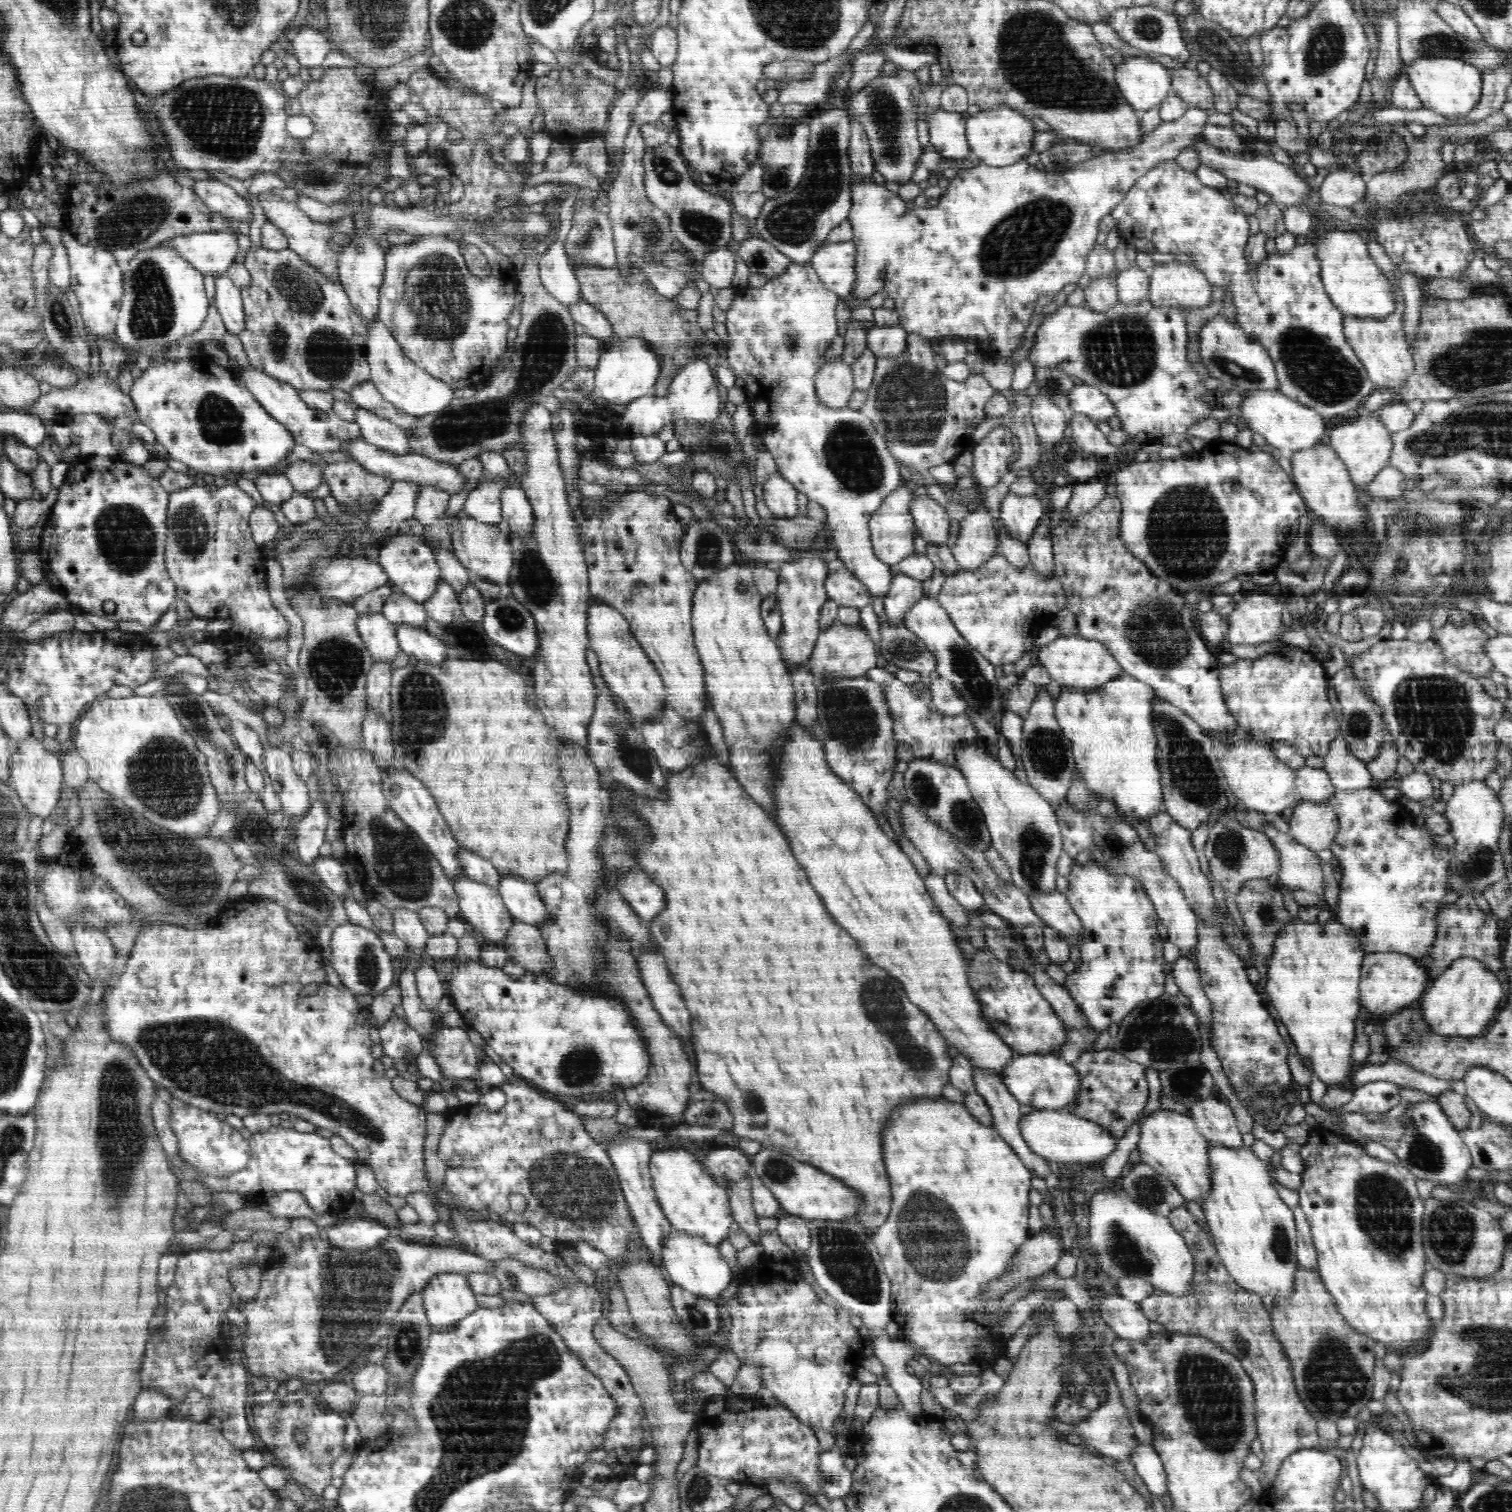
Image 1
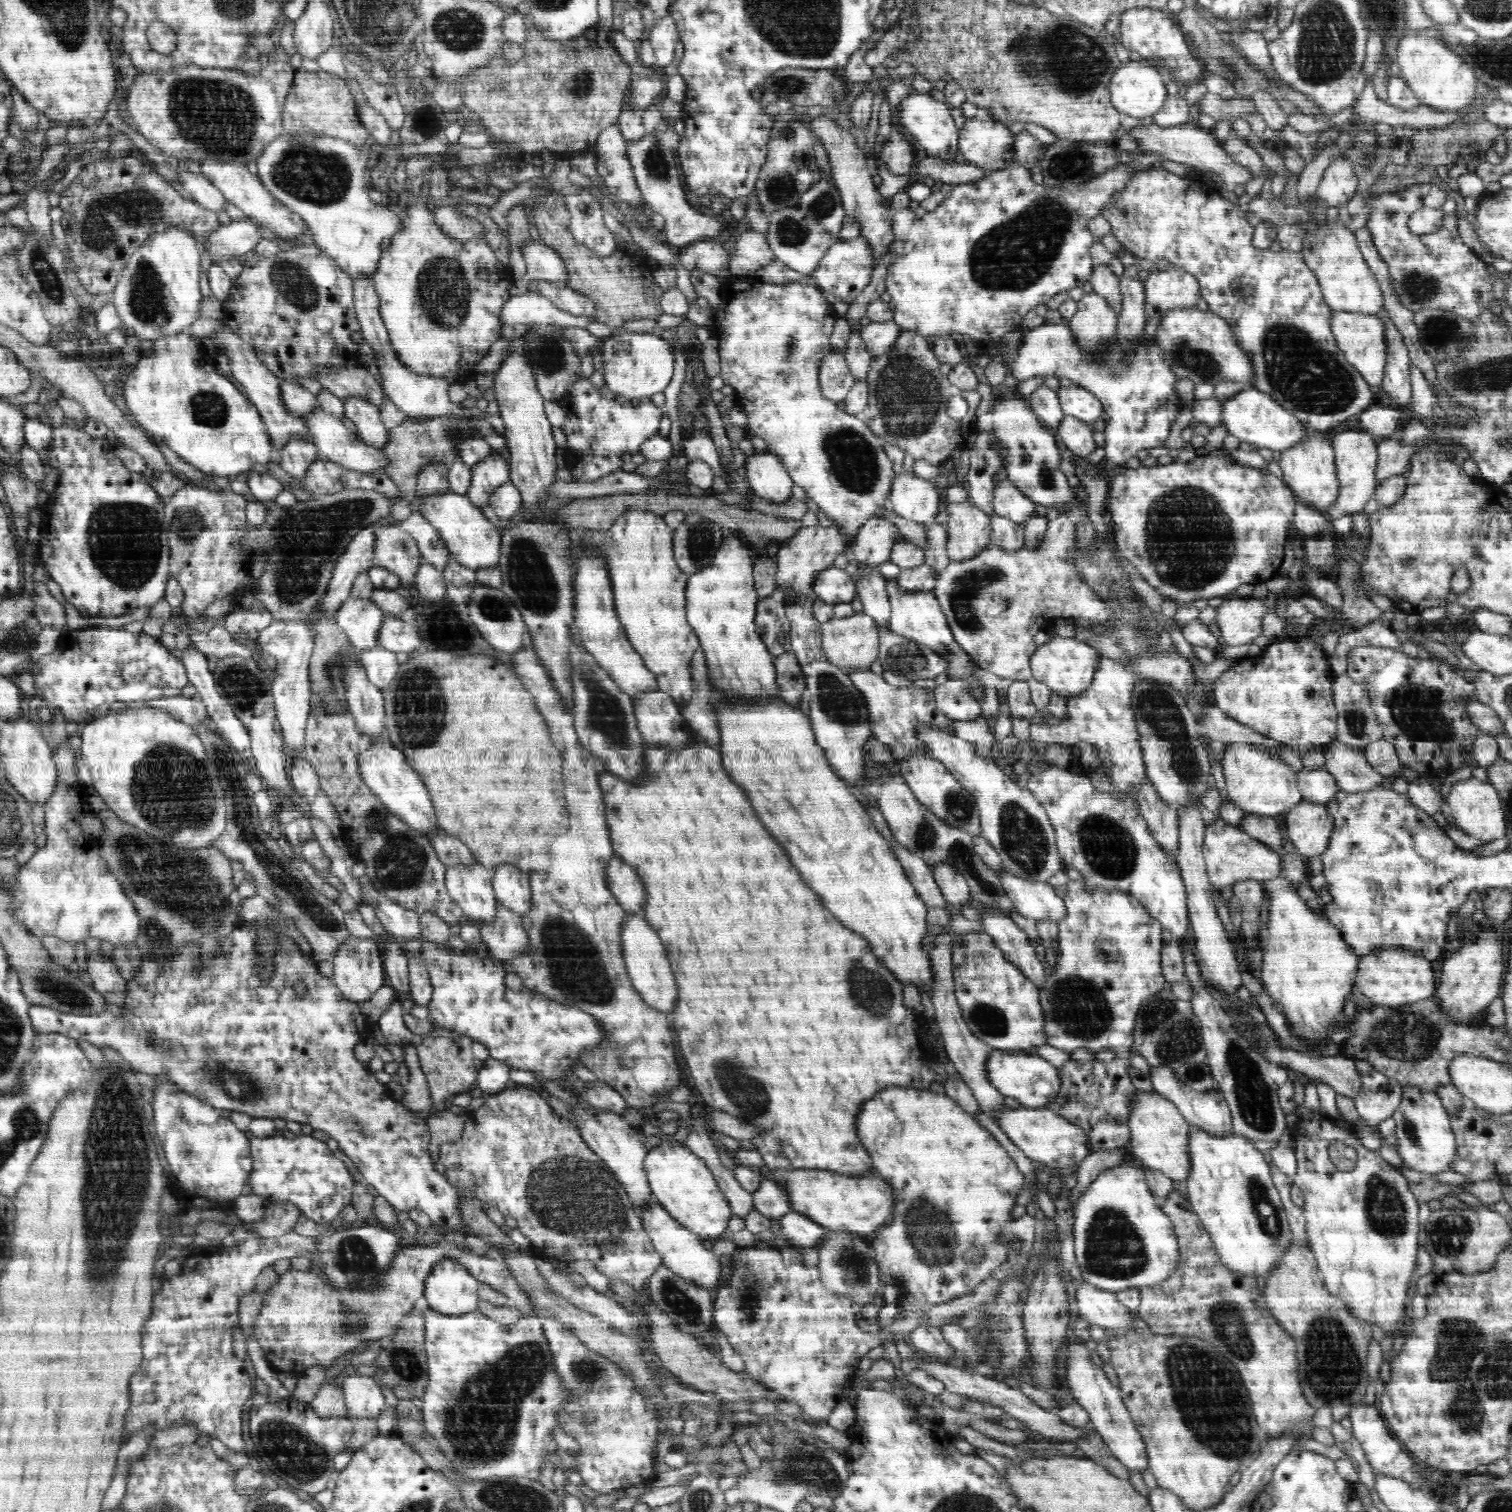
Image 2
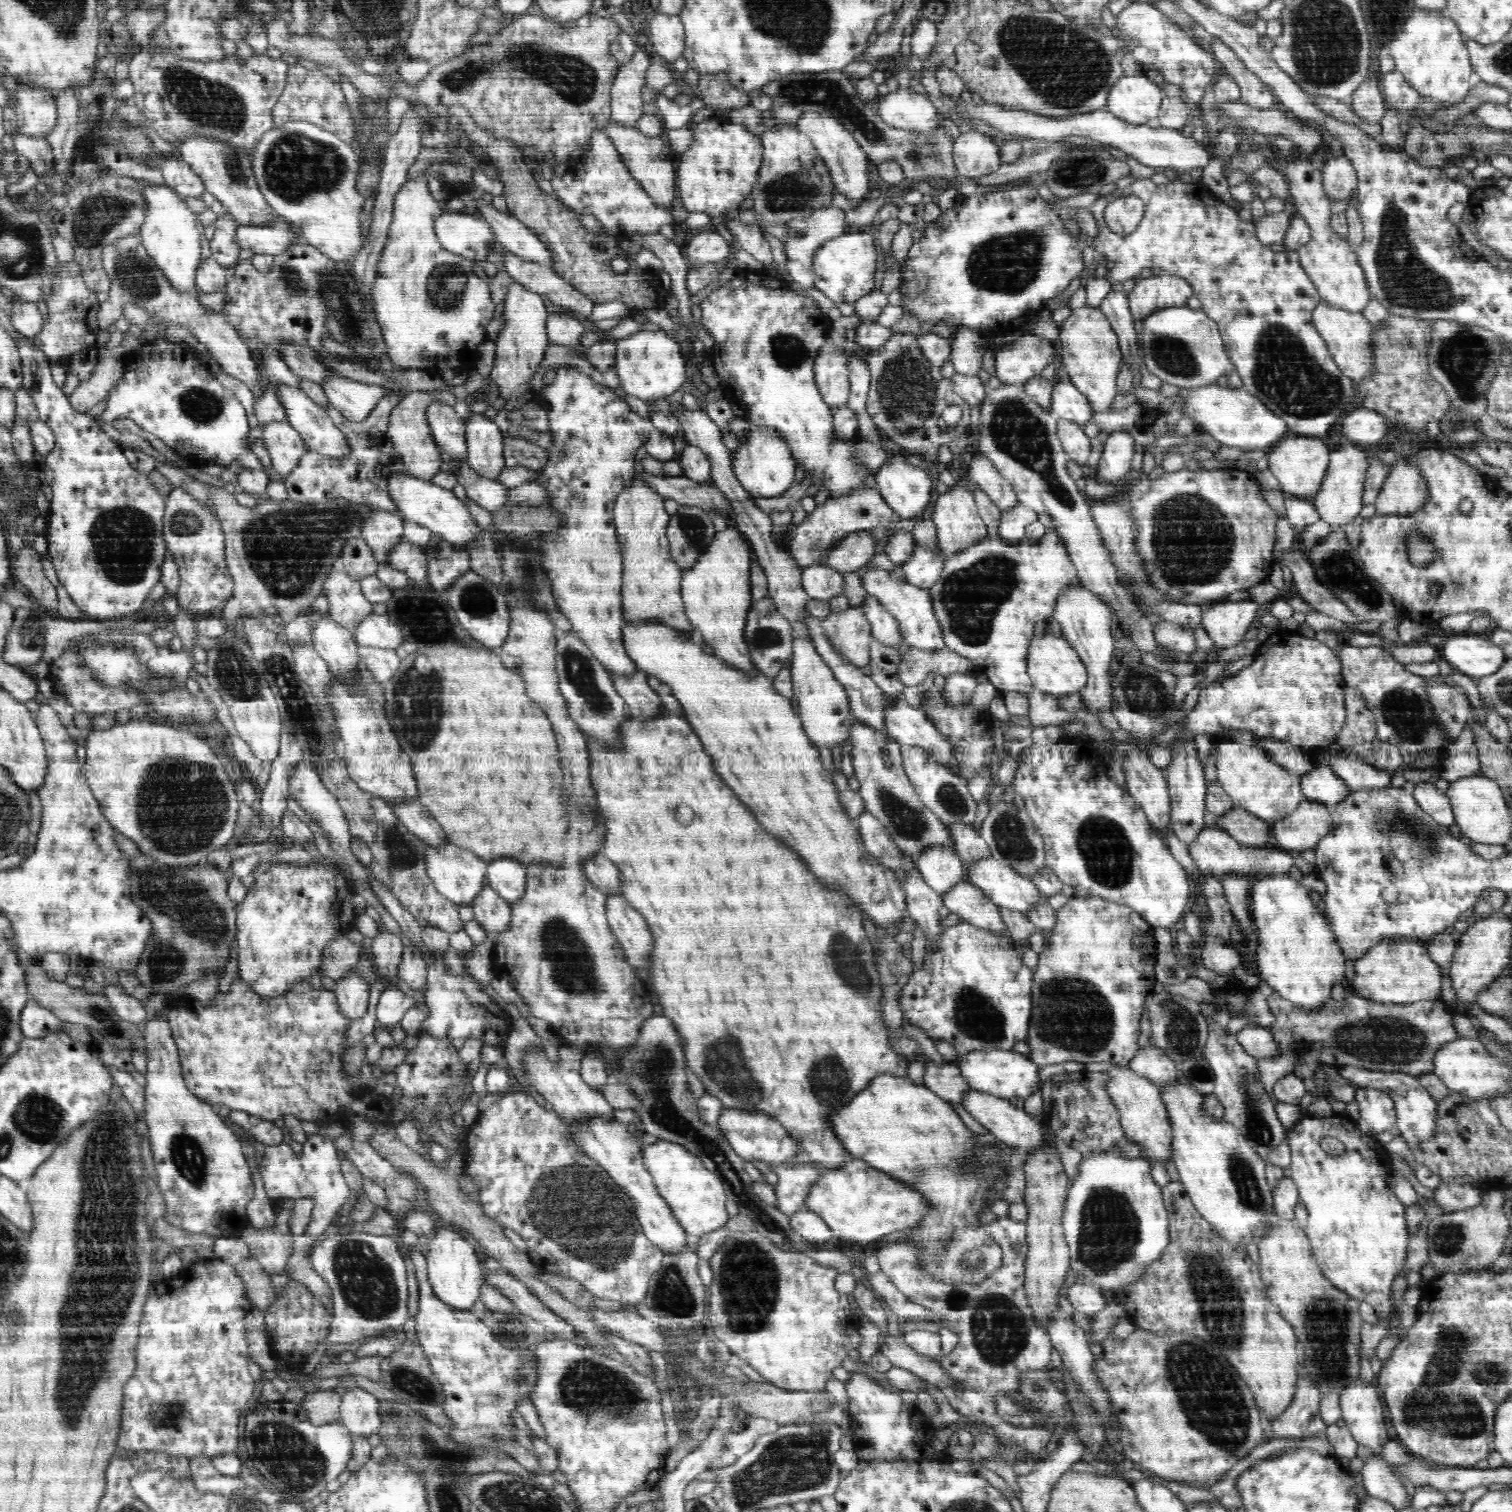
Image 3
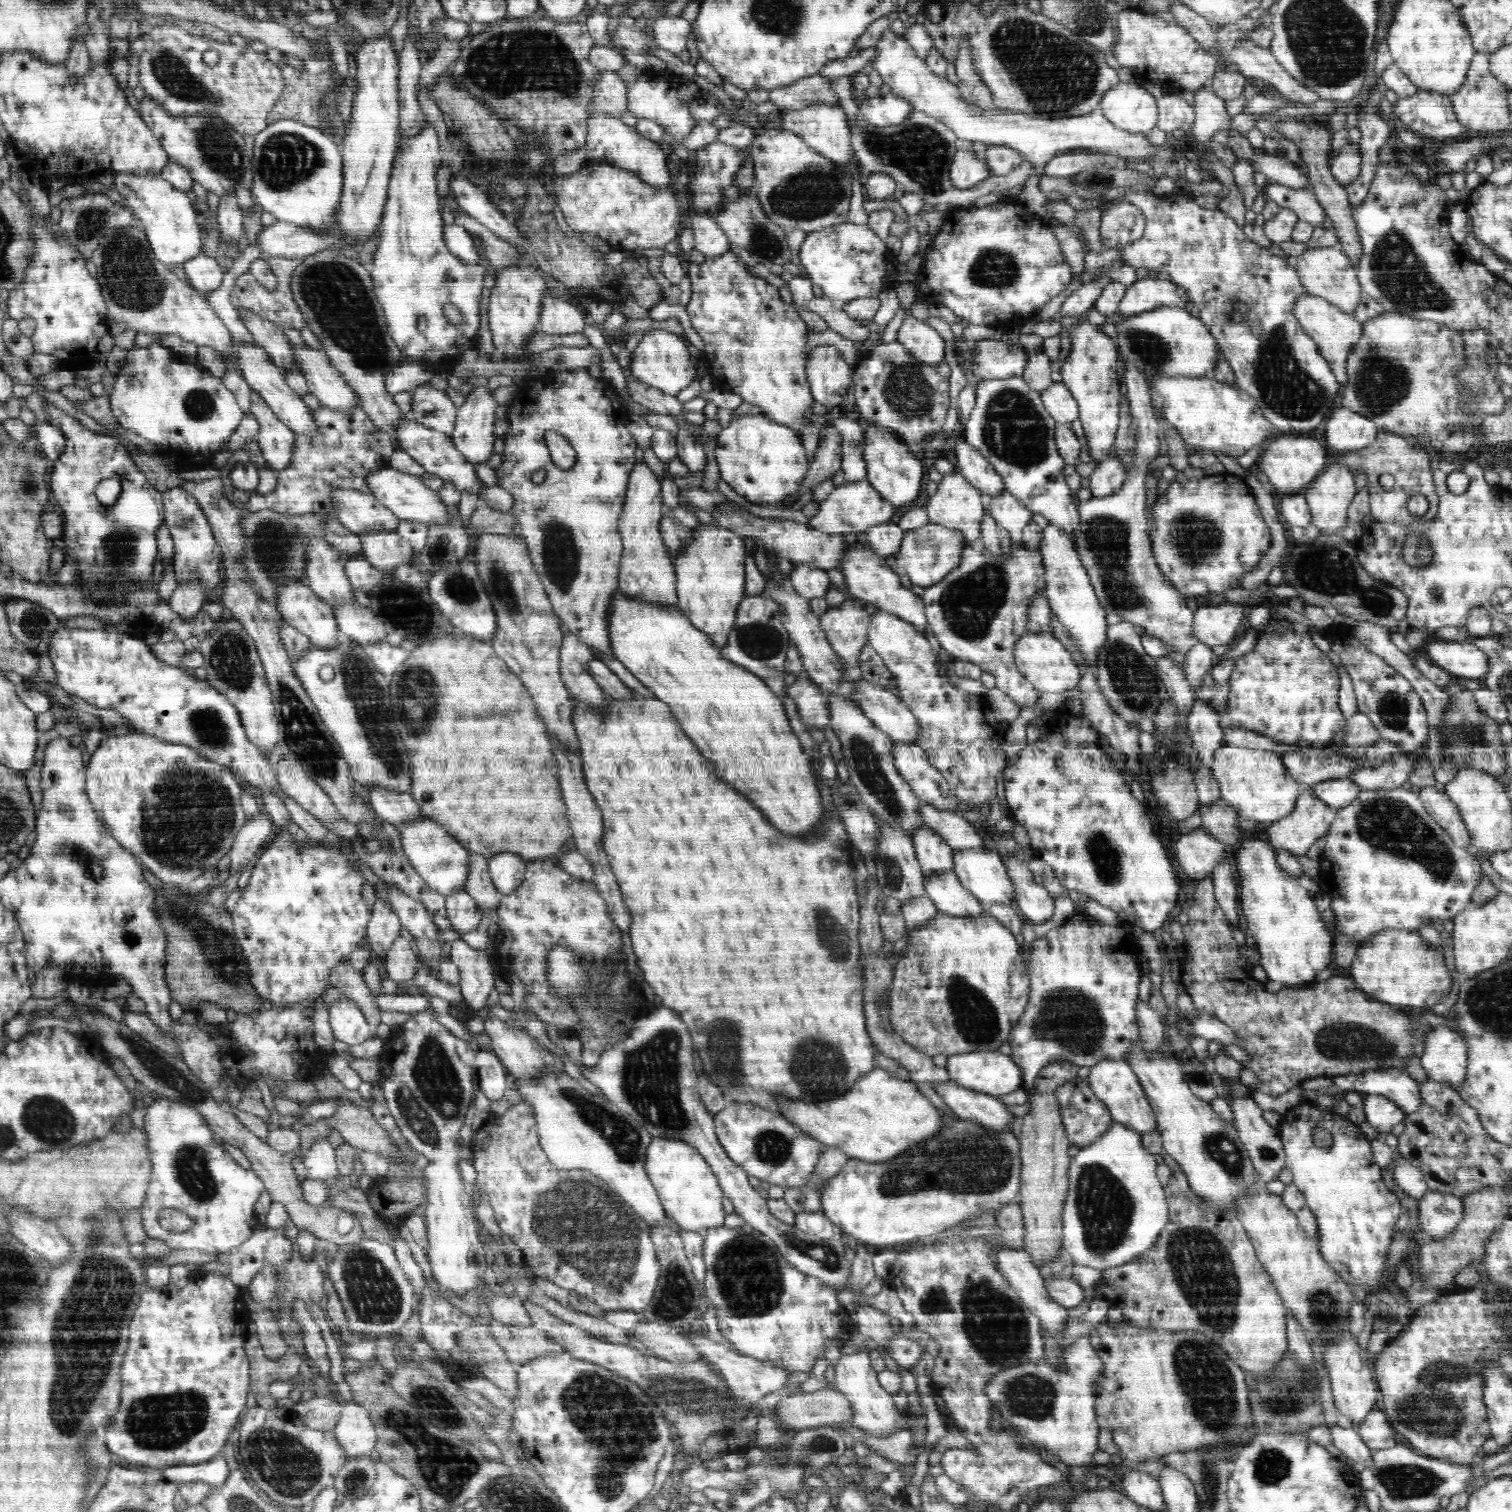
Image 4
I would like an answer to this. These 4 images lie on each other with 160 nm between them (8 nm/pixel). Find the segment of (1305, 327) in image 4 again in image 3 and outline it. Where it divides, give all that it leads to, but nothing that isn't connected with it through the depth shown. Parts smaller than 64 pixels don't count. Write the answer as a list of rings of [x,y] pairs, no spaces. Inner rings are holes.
[[[1322,301],[1312,310],[1312,322],[1314,328],[1325,340],[1330,355],[1344,376],[1357,382],[1372,372],[1374,354],[1372,333],[1374,327],[1361,312],[1350,312]]]

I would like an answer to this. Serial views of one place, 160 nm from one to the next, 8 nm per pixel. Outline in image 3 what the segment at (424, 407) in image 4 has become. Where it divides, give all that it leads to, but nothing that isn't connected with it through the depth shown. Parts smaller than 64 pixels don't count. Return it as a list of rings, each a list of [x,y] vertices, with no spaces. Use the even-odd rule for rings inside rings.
[[[432,401],[425,409],[435,443],[453,460],[466,461],[465,420],[452,405],[442,401]]]

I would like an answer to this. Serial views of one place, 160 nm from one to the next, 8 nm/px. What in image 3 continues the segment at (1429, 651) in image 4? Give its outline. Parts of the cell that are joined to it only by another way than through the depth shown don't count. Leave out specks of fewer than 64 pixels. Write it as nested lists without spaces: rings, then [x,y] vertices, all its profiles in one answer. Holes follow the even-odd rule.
[[[1465,632],[1451,634],[1439,650],[1439,658],[1475,680],[1498,672],[1508,659],[1500,647],[1484,634]]]

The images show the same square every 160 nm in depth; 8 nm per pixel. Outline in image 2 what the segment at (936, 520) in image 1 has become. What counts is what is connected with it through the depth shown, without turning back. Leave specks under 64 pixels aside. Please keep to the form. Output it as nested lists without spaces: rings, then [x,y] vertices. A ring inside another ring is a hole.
[[[905,471],[895,474],[887,498],[888,505],[897,515],[926,525],[933,522],[934,518],[938,519],[941,499],[940,491],[934,485],[933,480],[928,481]]]

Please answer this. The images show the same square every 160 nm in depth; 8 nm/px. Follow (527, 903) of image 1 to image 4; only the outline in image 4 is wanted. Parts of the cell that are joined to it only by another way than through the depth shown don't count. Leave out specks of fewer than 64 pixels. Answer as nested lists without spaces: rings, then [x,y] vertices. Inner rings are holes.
[[[501,852],[488,858],[488,870],[494,886],[503,895],[507,895],[522,884],[526,875],[527,861],[510,852]]]

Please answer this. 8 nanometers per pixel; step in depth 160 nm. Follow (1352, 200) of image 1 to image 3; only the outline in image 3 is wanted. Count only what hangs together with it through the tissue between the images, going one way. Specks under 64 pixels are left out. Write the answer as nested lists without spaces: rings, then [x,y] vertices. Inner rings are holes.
[[[1340,156],[1325,162],[1322,168],[1324,191],[1333,202],[1344,201],[1354,195],[1357,188],[1357,172],[1350,159]]]

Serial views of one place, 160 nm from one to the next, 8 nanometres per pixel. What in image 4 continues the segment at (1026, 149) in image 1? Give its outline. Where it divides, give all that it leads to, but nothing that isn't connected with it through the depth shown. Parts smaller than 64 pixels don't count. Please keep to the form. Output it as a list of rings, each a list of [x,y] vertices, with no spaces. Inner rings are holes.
[[[971,148],[970,151],[956,151],[949,170],[954,188],[972,188],[986,180],[989,172],[987,163],[982,163]]]

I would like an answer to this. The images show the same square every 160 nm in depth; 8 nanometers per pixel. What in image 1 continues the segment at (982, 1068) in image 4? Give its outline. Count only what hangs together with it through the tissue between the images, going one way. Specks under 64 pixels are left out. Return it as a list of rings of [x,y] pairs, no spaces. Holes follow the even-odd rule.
[[[1016,1055],[1012,1064],[1003,1069],[1003,1084],[1018,1100],[1019,1104],[1026,1104],[1034,1109],[1063,1109],[1067,1104],[1074,1103],[1076,1094],[1080,1092],[1080,1079],[1072,1064],[1067,1064],[1058,1055]]]

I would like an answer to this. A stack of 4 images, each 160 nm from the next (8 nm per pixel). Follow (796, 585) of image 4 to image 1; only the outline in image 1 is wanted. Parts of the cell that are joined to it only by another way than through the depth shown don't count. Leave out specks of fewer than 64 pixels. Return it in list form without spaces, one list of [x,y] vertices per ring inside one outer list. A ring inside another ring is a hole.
[[[842,569],[831,572],[824,584],[828,599],[840,607],[862,609],[873,602],[868,589],[849,571]]]

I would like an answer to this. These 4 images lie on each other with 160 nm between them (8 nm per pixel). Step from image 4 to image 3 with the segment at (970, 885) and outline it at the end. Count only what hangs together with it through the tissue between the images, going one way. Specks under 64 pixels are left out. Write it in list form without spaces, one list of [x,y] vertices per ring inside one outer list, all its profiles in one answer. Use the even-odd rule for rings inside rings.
[[[992,856],[976,861],[966,868],[966,880],[981,888],[981,891],[988,898],[992,899],[994,904],[997,904],[999,907],[1008,907],[1010,910],[1025,913],[1042,901],[1048,902],[1048,897],[1041,894],[1038,887],[1028,876],[1016,872],[1010,866],[1002,864]]]

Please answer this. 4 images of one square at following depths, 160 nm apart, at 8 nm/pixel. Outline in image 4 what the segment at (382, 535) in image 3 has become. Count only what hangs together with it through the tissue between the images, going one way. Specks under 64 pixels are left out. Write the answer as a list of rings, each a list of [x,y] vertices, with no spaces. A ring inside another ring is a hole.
[[[334,489],[331,504],[332,514],[358,536],[366,531],[397,530],[399,518],[370,493]]]

